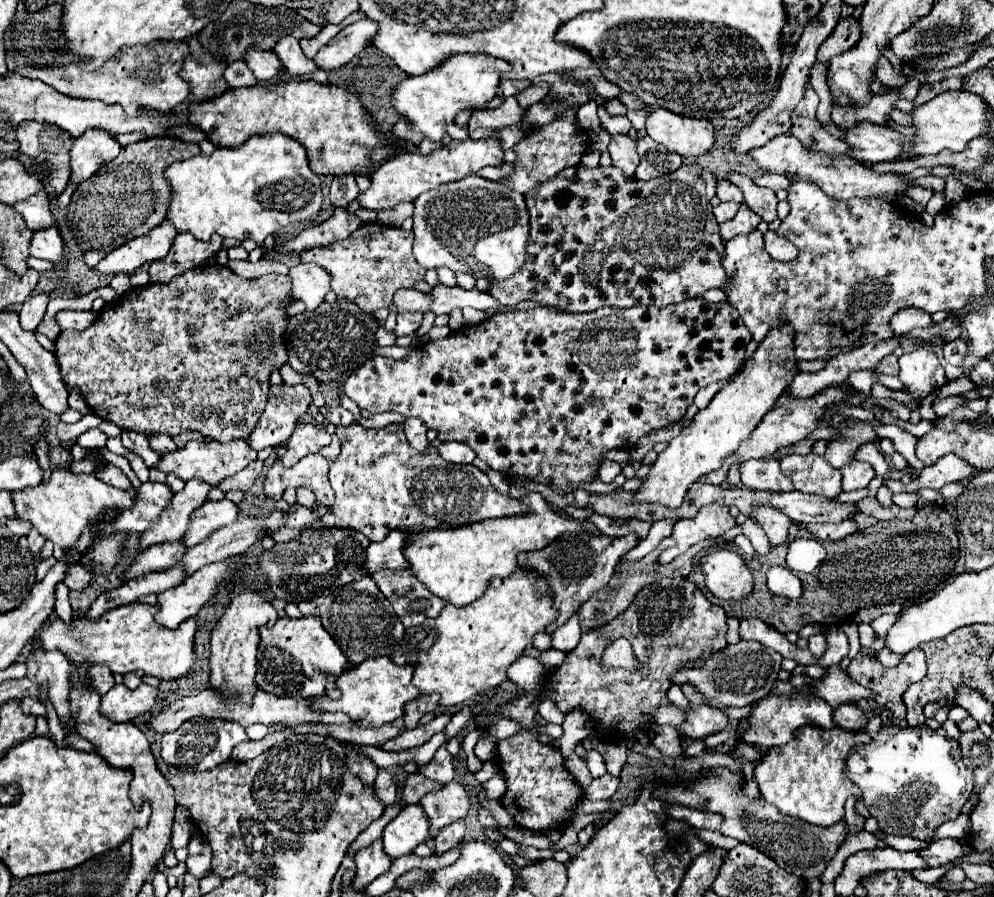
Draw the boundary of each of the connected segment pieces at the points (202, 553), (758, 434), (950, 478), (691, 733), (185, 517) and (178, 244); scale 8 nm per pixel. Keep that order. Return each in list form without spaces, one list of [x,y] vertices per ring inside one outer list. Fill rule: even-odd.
[[[274,508],[270,514],[266,516],[258,516],[258,518],[250,518],[250,516],[240,516],[234,524],[228,524],[228,526],[222,526],[218,528],[216,532],[212,532],[202,544],[196,544],[192,548],[186,550],[184,554],[184,566],[186,566],[186,572],[188,574],[194,574],[196,570],[200,570],[202,566],[206,564],[212,564],[212,562],[220,562],[228,556],[234,556],[234,554],[244,554],[248,548],[252,548],[262,536],[270,536],[274,530],[280,528],[280,524],[286,520],[288,512],[280,510],[280,508]]]
[[[842,384],[842,386],[832,386],[832,388],[826,388],[824,392],[820,392],[818,396],[812,396],[808,400],[790,400],[788,404],[778,404],[774,406],[764,418],[762,418],[762,424],[758,424],[758,428],[750,434],[750,438],[746,438],[742,444],[740,444],[740,450],[730,454],[722,466],[710,474],[706,474],[708,482],[712,484],[722,484],[726,480],[726,472],[730,468],[732,462],[744,462],[748,458],[762,458],[766,454],[772,454],[776,452],[778,448],[786,448],[786,446],[794,446],[798,444],[800,440],[806,438],[808,432],[812,432],[816,428],[816,420],[820,420],[820,416],[824,414],[824,410],[836,402],[840,402],[846,394],[850,392],[850,386],[848,384]]]
[[[946,454],[936,464],[924,466],[916,482],[912,482],[908,486],[904,486],[900,482],[894,482],[890,488],[892,488],[892,492],[916,492],[918,488],[940,490],[948,482],[962,482],[962,480],[966,480],[970,476],[976,476],[976,474],[978,474],[978,470],[970,468],[970,464],[966,464],[966,460],[962,460],[958,456],[952,456],[952,454]]]
[[[682,684],[682,692],[690,700],[690,710],[686,714],[686,722],[678,728],[680,734],[684,734],[686,738],[702,740],[710,734],[722,732],[728,726],[728,714],[722,708],[710,706],[702,692],[698,692],[698,688],[694,688],[692,684]]]
[[[188,480],[184,490],[176,492],[174,498],[170,500],[166,512],[162,512],[160,522],[146,532],[142,532],[142,548],[148,548],[158,542],[174,542],[180,540],[188,528],[190,514],[198,510],[206,500],[208,492],[212,490],[210,484],[204,480]]]
[[[180,232],[168,256],[150,264],[150,282],[170,282],[184,270],[198,268],[202,260],[214,256],[222,248],[222,240],[222,236],[212,236],[208,242],[202,242],[192,238],[190,232]]]

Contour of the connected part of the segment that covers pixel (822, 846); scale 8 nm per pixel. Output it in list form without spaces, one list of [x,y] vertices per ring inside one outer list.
[[[712,768],[708,774],[702,774],[700,780],[692,784],[678,782],[678,784],[670,784],[670,788],[662,786],[654,792],[654,796],[670,804],[682,804],[688,808],[722,814],[724,816],[724,824],[722,824],[724,836],[738,838],[740,842],[764,852],[780,868],[804,880],[822,876],[828,862],[832,860],[832,856],[836,854],[836,850],[846,838],[846,826],[842,820],[838,824],[832,824],[830,828],[814,828],[812,824],[780,814],[778,808],[766,804],[764,800],[758,800],[758,802],[748,800],[742,794],[742,778],[738,774],[732,774],[728,768]]]

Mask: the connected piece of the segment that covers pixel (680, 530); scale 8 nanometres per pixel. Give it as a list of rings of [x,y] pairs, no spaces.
[[[708,504],[708,506],[700,508],[694,518],[678,520],[674,524],[672,538],[676,540],[676,544],[672,548],[664,550],[658,558],[658,562],[668,564],[676,556],[684,554],[696,542],[706,540],[706,538],[718,538],[732,526],[736,526],[736,518],[730,514],[730,508],[718,506],[718,504]]]

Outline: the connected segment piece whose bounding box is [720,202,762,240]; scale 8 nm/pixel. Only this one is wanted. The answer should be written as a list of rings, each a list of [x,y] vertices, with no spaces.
[[[746,202],[740,204],[740,210],[738,214],[730,220],[730,222],[724,222],[720,224],[720,236],[724,240],[730,240],[738,234],[750,234],[752,230],[756,230],[756,226],[762,222],[762,218],[758,214],[754,214]]]

